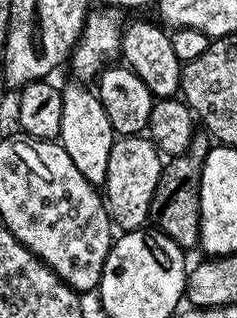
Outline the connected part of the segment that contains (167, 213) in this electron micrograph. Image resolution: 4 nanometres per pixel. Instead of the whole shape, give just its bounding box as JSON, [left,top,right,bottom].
[150,132,213,251]

